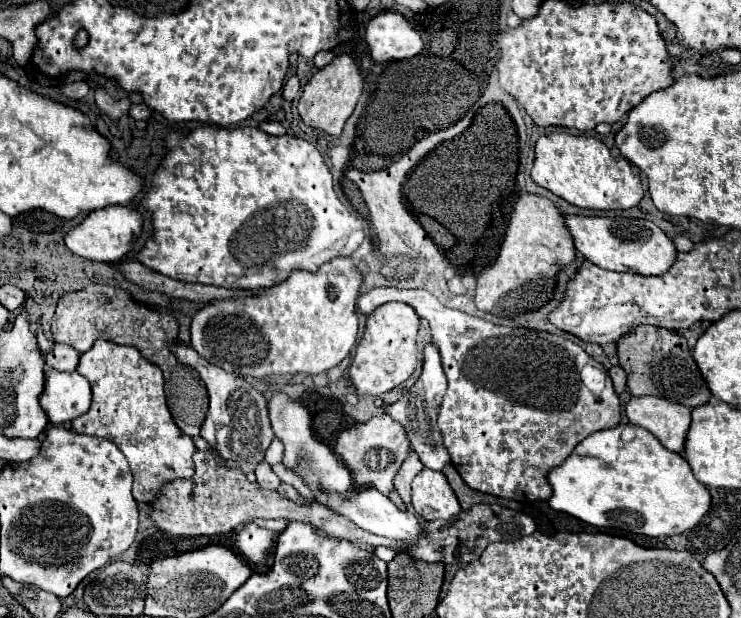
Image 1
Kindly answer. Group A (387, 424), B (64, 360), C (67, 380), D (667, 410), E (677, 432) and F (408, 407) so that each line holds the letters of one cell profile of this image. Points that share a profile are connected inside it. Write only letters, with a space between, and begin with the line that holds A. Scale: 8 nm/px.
A
B
C
D E
F

